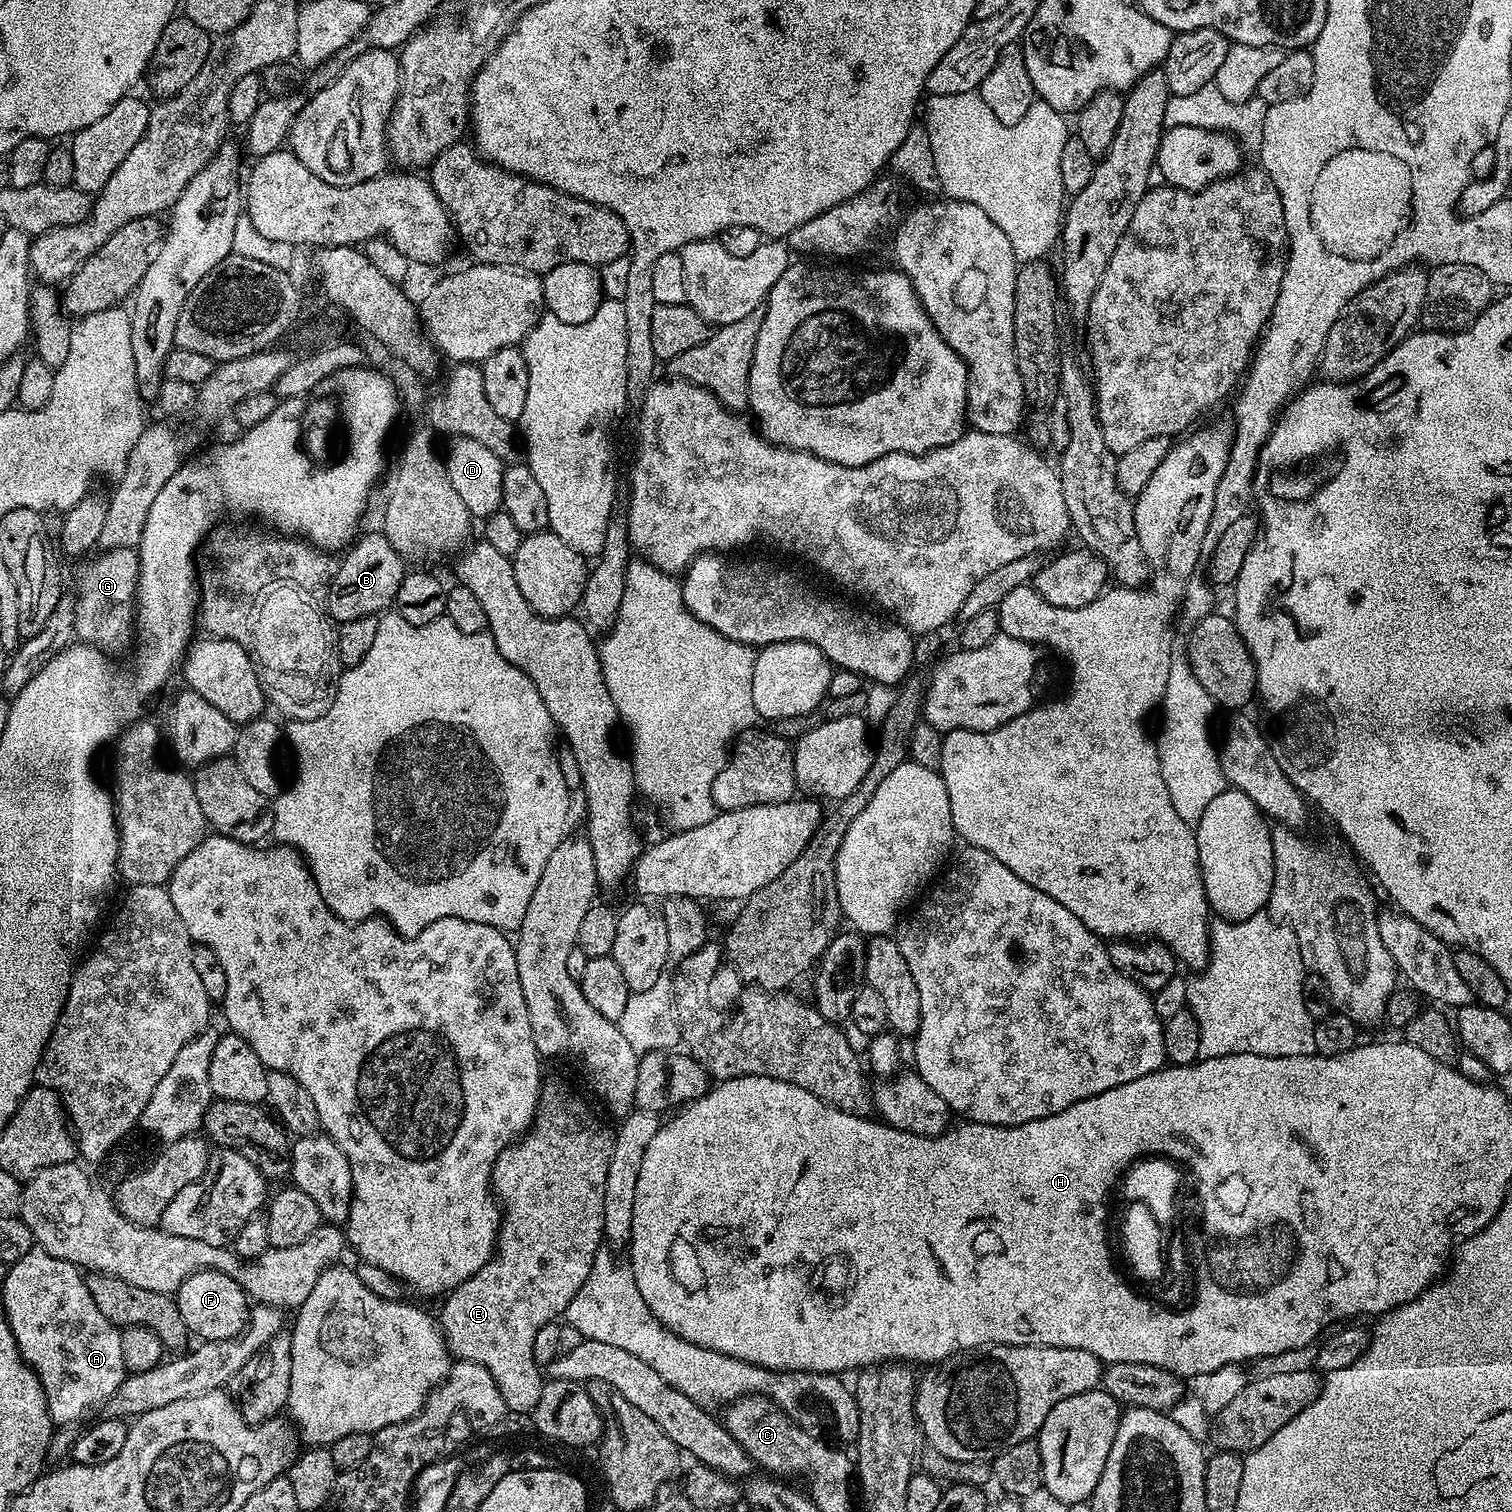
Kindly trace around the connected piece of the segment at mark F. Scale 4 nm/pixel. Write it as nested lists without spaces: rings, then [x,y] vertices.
[[[207,1268],[195,1272],[182,1282],[182,1286],[174,1293],[182,1320],[186,1322],[189,1333],[193,1337],[205,1340],[230,1340],[239,1336],[248,1324],[250,1315],[250,1297],[237,1280],[226,1274]]]

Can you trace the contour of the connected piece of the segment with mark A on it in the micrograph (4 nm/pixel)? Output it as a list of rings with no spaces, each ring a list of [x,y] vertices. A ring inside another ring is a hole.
[[[37,1246],[30,1250],[30,1254],[26,1254],[26,1258],[11,1265],[7,1272],[2,1310],[8,1315],[20,1353],[40,1377],[53,1425],[76,1426],[91,1408],[96,1408],[99,1404],[100,1407],[107,1405],[108,1399],[126,1379],[126,1369],[122,1362],[121,1329],[110,1323],[102,1315],[102,1310],[98,1310],[94,1298],[90,1298],[90,1290],[86,1290],[85,1273],[75,1264],[54,1258]]]

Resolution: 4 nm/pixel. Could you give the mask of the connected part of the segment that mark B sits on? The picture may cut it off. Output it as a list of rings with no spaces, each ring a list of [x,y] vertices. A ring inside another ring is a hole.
[[[382,531],[363,536],[364,533],[343,553],[344,561],[335,565],[326,588],[326,611],[340,624],[367,616],[379,617],[389,611],[396,603],[398,586],[402,586],[406,571],[405,558],[394,550]]]

